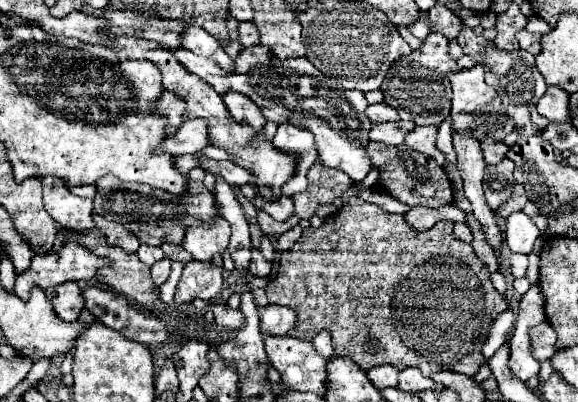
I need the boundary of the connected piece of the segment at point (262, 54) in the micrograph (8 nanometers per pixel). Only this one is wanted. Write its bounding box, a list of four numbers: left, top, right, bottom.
[235,45,273,73]

